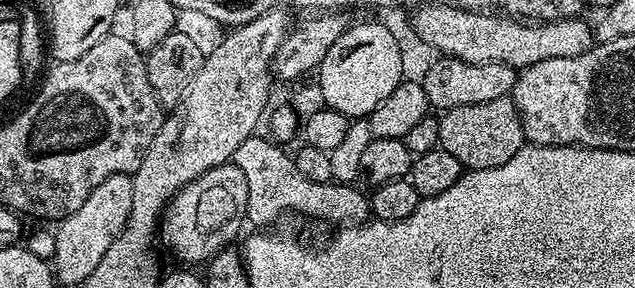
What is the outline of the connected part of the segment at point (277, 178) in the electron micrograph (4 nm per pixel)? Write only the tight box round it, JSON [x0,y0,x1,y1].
[233,135,371,227]

